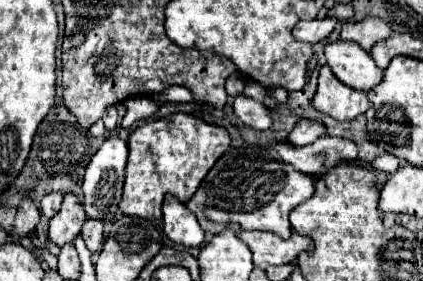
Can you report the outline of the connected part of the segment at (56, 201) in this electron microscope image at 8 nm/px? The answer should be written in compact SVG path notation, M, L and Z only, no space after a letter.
M51 192L51 194L47 194L43 200L41 200L41 212L47 216L47 218L53 218L57 212L59 212L59 208L61 208L61 200L63 200L63 194L61 192Z

